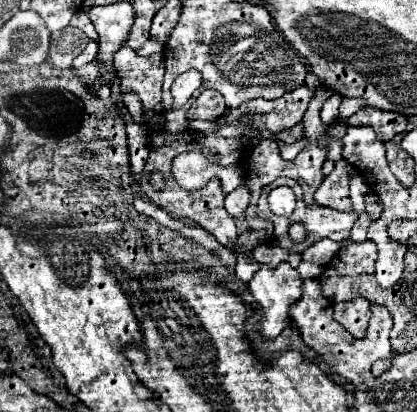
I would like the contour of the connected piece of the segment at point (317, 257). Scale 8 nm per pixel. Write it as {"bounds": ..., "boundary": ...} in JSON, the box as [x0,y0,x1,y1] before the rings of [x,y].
{"bounds":[307,240,339,266],"boundary":[[[319,240],[315,246],[311,246],[311,248],[307,250],[307,260],[309,260],[309,262],[319,262],[321,266],[325,266],[325,264],[329,264],[331,256],[337,254],[337,250],[339,250],[337,244],[331,246],[329,240]]]}

